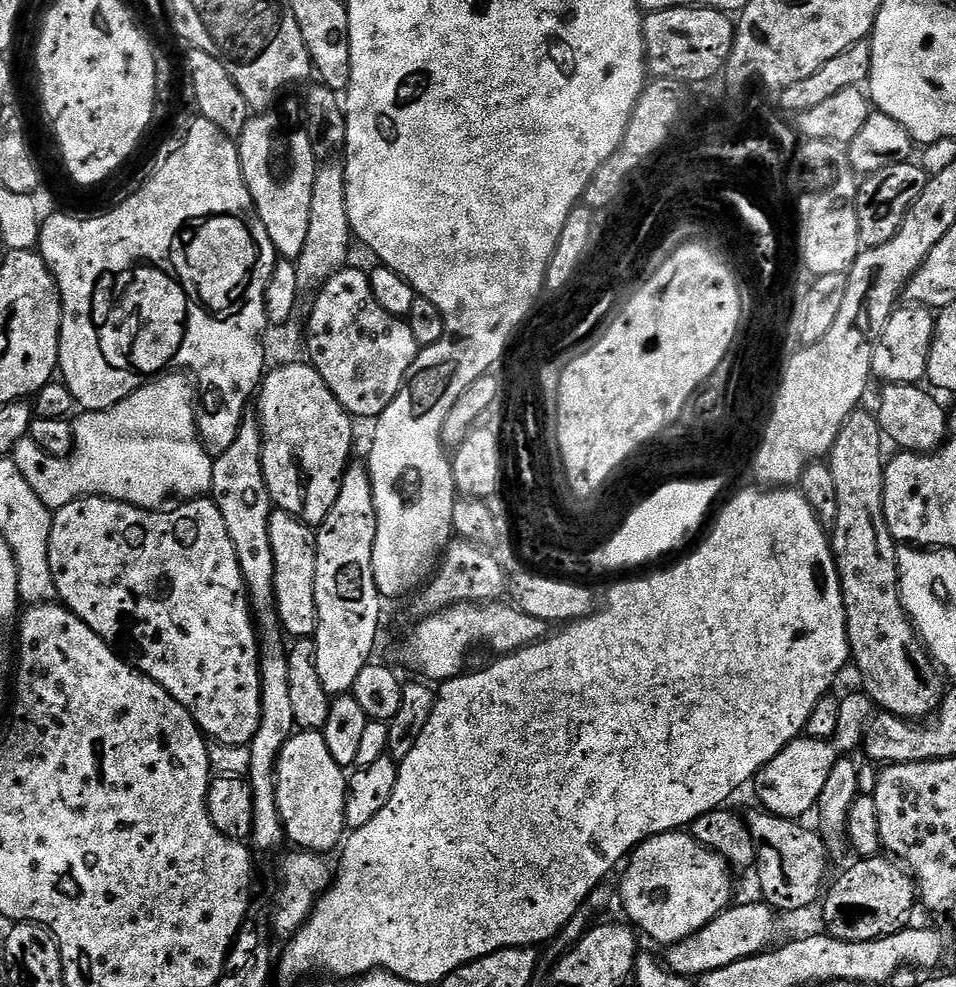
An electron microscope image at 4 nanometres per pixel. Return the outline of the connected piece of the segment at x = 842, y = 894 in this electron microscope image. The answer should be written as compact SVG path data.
M884 854L860 858L855 862L857 864L850 865L836 881L831 881L823 897L827 935L846 942L870 942L883 936L898 934L902 929L909 927L913 923L912 911L918 908L918 889L912 873L903 864Z

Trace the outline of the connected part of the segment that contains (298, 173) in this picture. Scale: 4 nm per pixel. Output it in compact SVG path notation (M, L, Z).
M253 115L240 131L238 137L240 165L258 218L262 218L262 226L266 226L266 234L270 234L270 242L274 246L277 257L295 262L302 255L302 246L306 246L306 234L310 231L310 197L314 194L318 157L303 127L291 128L290 125L283 124L278 117L272 115Z

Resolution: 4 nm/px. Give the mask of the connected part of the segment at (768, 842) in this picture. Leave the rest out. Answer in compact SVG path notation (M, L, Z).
M755 810L747 813L750 834L754 834L756 847L755 871L760 872L763 903L777 913L800 912L821 899L826 888L830 853L823 839L815 831L803 828L803 823L774 816L771 812Z

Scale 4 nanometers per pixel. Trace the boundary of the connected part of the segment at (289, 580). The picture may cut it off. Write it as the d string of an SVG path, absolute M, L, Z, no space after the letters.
M273 511L270 524L270 550L274 552L274 590L280 627L292 638L315 637L318 606L314 598L314 574L318 570L316 534L311 524L304 524L288 512Z

